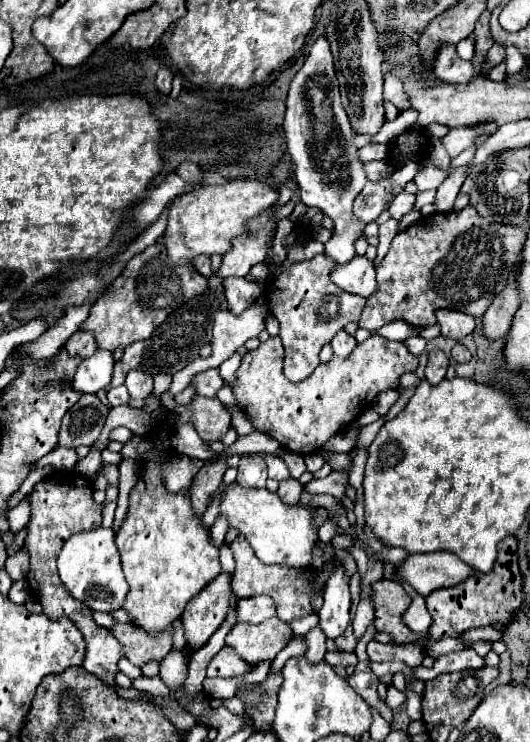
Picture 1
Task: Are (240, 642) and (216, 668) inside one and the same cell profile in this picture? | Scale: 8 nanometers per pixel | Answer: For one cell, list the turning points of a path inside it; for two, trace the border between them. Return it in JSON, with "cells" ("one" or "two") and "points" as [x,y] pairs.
{"cells":"two","points":[[225,645],[229,645],[236,653],[238,653],[238,655],[244,661],[246,661],[246,663],[249,663],[253,668]]}

